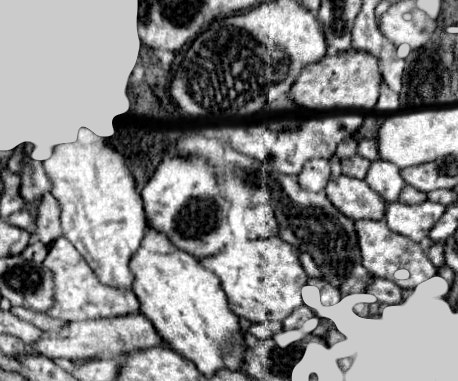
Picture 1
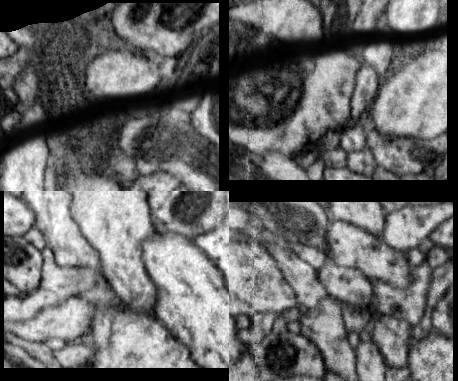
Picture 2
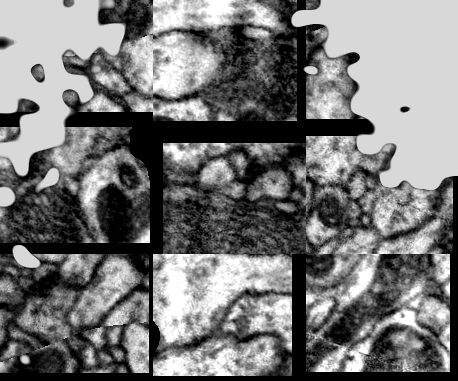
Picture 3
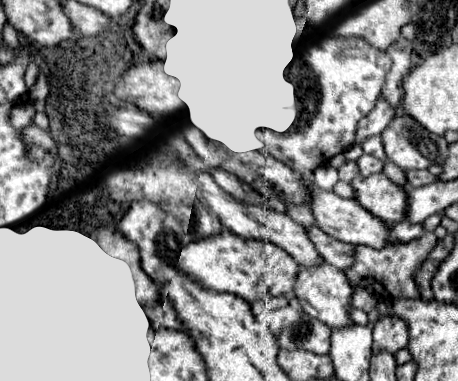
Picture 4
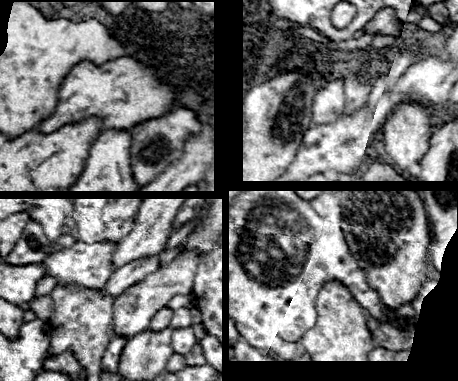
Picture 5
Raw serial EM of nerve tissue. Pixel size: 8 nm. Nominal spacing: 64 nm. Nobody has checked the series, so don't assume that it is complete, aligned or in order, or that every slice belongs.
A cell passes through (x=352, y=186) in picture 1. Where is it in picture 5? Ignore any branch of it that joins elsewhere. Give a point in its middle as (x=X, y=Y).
(x=145, y=357)

